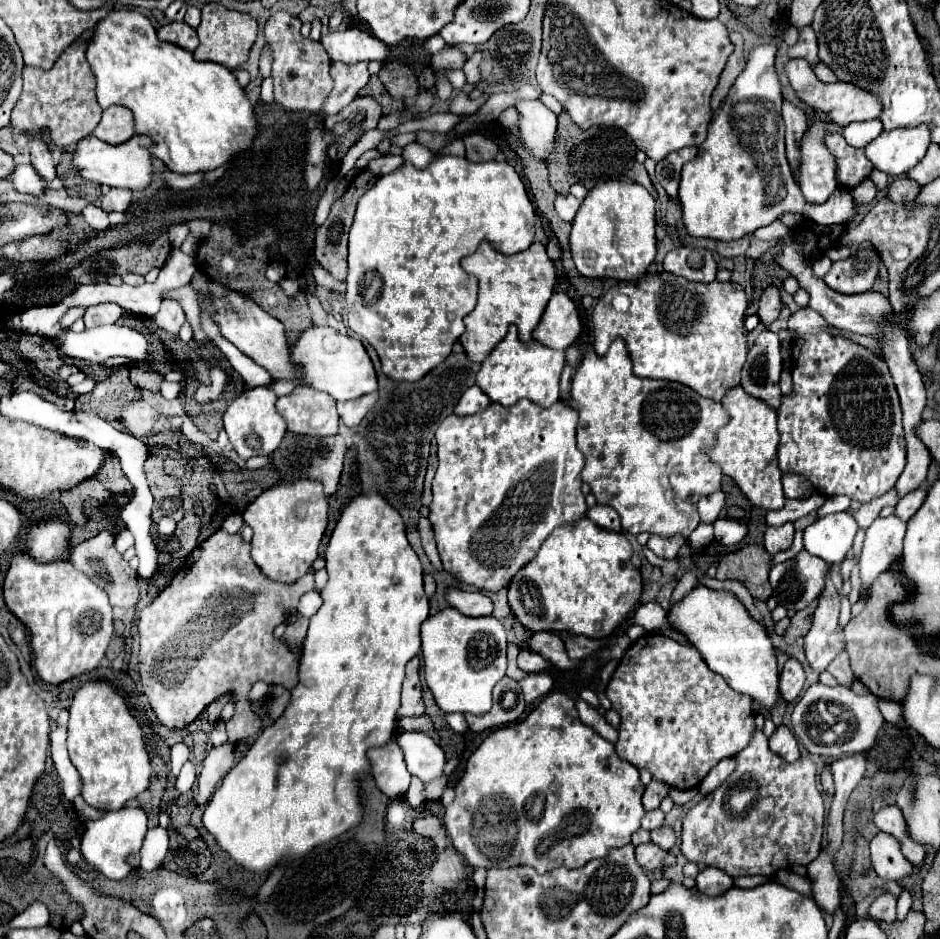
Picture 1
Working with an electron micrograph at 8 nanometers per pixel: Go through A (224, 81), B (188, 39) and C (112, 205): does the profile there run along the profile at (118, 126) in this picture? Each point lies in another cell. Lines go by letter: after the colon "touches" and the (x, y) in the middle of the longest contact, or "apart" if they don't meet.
A: touches (130, 109)
B: apart
C: apart

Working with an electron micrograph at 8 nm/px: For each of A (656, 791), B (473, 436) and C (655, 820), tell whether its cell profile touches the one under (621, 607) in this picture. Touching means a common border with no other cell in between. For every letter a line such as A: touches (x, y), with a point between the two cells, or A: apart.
A: apart
B: touches (542, 544)
C: apart

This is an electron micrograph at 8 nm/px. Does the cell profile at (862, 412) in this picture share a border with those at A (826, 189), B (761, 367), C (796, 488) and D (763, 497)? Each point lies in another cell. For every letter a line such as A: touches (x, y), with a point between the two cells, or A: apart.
A: apart
B: touches (779, 401)
C: touches (802, 477)
D: touches (778, 442)

